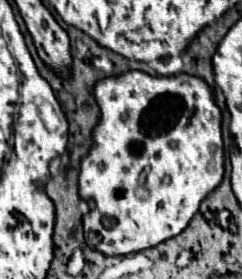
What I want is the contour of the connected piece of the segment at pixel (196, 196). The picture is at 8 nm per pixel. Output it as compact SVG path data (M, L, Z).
M126 72L118 78L104 78L94 86L94 96L96 102L100 104L102 110L102 120L100 124L94 128L94 148L90 150L90 154L82 160L82 168L80 168L80 196L90 202L90 212L84 216L84 232L86 232L86 242L88 246L100 250L102 254L108 256L120 256L120 254L130 254L130 252L138 252L150 246L156 246L176 234L180 234L190 218L198 212L198 206L202 202L202 198L206 198L222 180L224 176L224 152L222 152L222 130L220 130L220 120L222 120L222 112L220 108L214 104L212 98L212 90L208 88L208 84L196 76L188 76L188 74L180 74L180 76L148 76L144 72Z

